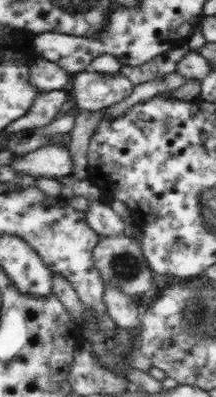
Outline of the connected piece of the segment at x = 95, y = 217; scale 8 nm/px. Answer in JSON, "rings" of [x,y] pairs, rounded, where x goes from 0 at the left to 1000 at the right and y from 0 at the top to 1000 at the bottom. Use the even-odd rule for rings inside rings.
{"rings":[[[454,504],[412,509],[412,524],[394,529],[394,552],[412,572],[463,594],[542,594],[597,584],[593,562],[565,554],[509,516],[481,516]]]}

